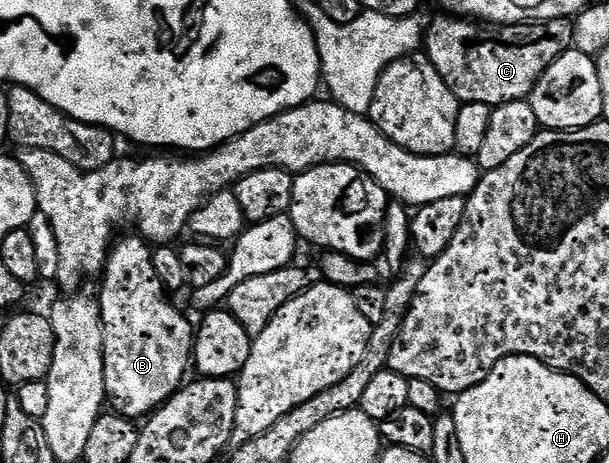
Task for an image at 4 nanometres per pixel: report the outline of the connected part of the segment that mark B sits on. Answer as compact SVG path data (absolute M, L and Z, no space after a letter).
M141 236L133 237L119 237L111 245L101 279L102 294L97 295L97 300L102 309L106 397L113 413L142 420L163 406L187 381L196 326L166 299L168 291L156 276L151 243Z

